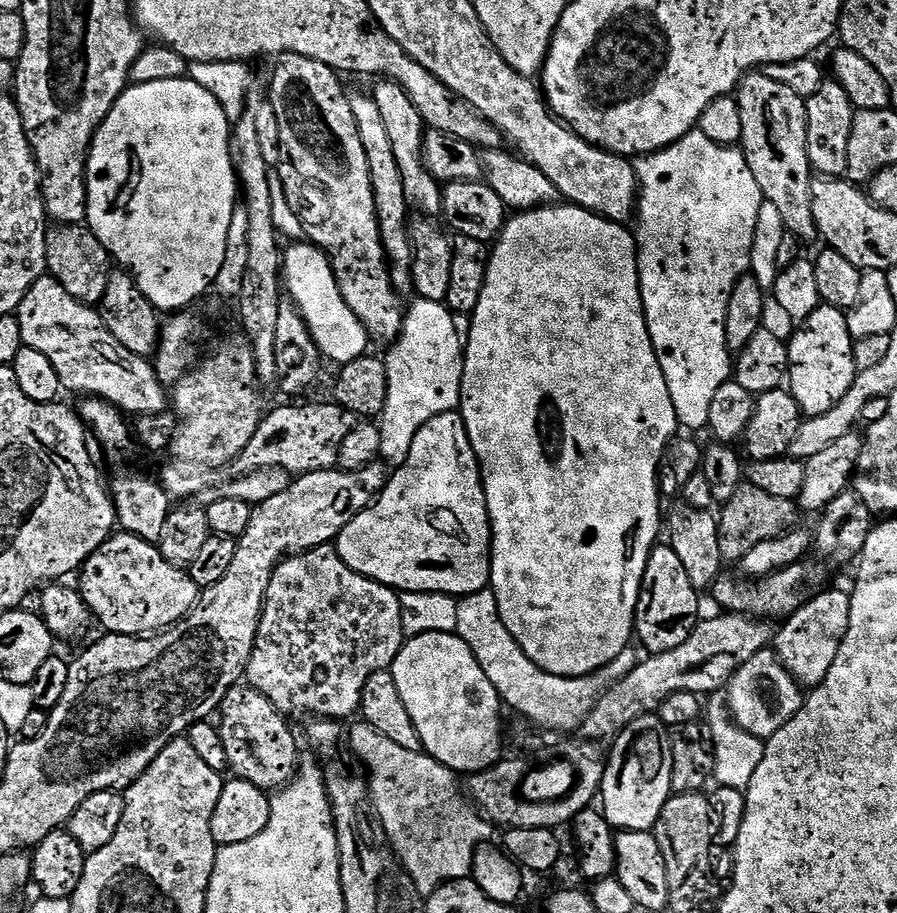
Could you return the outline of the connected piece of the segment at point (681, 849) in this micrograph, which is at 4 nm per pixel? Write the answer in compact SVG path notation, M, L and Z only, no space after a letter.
M682 792L669 796L666 806L662 806L654 835L658 846L662 846L662 858L666 858L670 890L678 890L688 872L694 871L694 866L705 863L704 855L716 844L716 826L712 801L704 792Z

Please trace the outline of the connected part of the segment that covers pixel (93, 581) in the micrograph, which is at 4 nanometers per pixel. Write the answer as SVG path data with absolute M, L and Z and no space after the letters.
M120 530L109 536L108 541L85 562L78 573L78 591L89 613L104 627L105 633L114 636L147 636L163 632L171 624L177 624L191 612L200 597L201 589L188 577L185 569L170 566L162 558L157 545L146 542L134 534Z

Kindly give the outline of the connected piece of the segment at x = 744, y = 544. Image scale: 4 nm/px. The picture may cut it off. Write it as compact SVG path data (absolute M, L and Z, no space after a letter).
M747 482L734 490L734 498L726 502L719 509L716 525L718 526L718 550L722 550L722 558L725 562L739 562L758 542L778 538L784 532L791 532L797 527L796 512L798 504L796 500L786 498L774 498L758 490L758 486Z

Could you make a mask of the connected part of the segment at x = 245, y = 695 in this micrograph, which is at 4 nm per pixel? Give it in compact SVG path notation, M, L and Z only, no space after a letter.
M247 686L231 688L218 709L218 727L220 737L226 750L228 767L231 775L237 780L245 780L254 786L265 790L279 790L285 788L296 776L296 770L301 763L302 755L296 749L296 736L288 729L285 713L280 712L258 690Z

